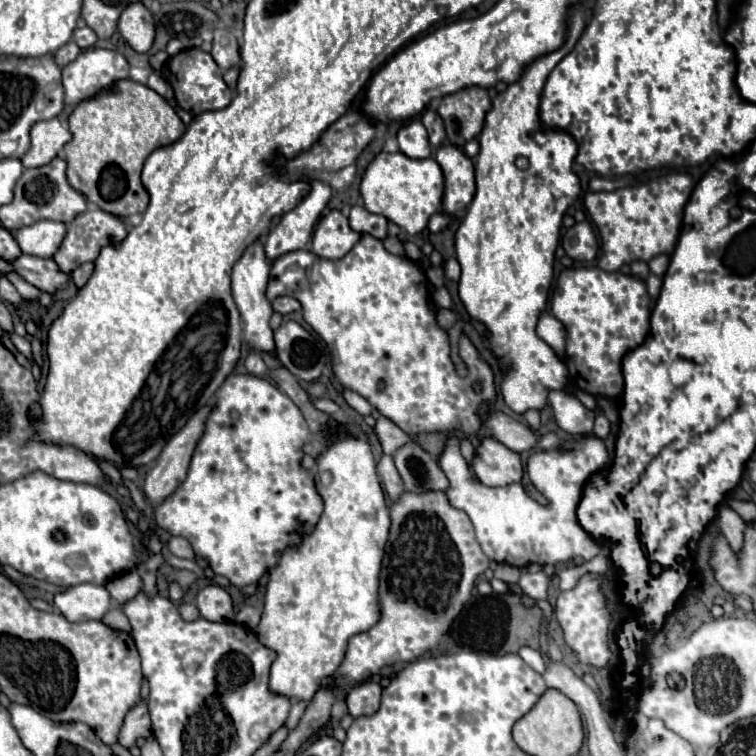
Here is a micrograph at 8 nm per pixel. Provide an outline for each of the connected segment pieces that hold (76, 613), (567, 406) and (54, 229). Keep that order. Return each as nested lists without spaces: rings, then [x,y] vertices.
[[[83,583],[71,587],[65,593],[57,593],[53,605],[63,617],[79,623],[89,619],[103,619],[103,615],[113,607],[113,601],[103,585]]]
[[[549,391],[547,399],[553,407],[555,421],[563,431],[571,435],[591,435],[593,433],[595,413],[583,407],[573,393]]]
[[[37,221],[35,225],[17,231],[15,239],[25,255],[49,259],[59,249],[65,237],[65,225],[59,221]]]

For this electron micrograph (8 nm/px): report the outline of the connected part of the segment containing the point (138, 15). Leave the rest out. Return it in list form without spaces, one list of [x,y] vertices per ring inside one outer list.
[[[141,3],[127,5],[117,21],[119,33],[139,53],[145,53],[155,39],[155,23],[151,13]]]

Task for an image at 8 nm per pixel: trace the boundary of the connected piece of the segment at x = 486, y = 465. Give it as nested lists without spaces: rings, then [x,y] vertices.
[[[483,439],[473,459],[473,471],[483,485],[501,487],[509,483],[519,483],[523,475],[523,465],[519,455],[505,449],[505,445],[501,445],[499,441]]]

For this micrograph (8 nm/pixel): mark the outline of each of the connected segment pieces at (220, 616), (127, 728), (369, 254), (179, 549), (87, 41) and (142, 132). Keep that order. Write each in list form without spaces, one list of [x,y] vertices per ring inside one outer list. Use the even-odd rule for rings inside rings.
[[[207,585],[195,595],[195,605],[201,617],[209,621],[233,621],[233,603],[229,593],[219,585]]]
[[[137,703],[125,717],[117,743],[121,747],[133,747],[139,737],[149,737],[151,735],[151,721],[149,721],[149,711],[145,703]]]
[[[363,233],[361,239],[359,239],[359,243],[357,243],[345,257],[335,259],[335,263],[323,261],[323,259],[319,259],[319,257],[317,257],[315,253],[311,253],[311,251],[293,251],[293,253],[287,253],[287,255],[279,257],[277,261],[273,261],[271,279],[269,279],[269,287],[267,287],[267,297],[269,297],[269,301],[273,301],[273,299],[279,297],[279,295],[291,295],[291,297],[295,297],[297,301],[299,301],[299,297],[301,297],[299,303],[301,303],[301,307],[303,307],[303,317],[305,317],[305,321],[321,335],[321,339],[327,343],[327,349],[329,349],[329,353],[331,353],[331,357],[333,357],[333,359],[331,359],[331,363],[333,363],[331,367],[333,367],[333,373],[335,373],[335,377],[339,379],[339,383],[341,383],[345,389],[355,391],[355,393],[359,393],[361,397],[365,397],[371,405],[375,405],[375,407],[379,409],[379,413],[381,413],[383,417],[387,417],[389,421],[393,421],[393,423],[395,423],[397,427],[401,427],[405,433],[409,433],[409,435],[417,435],[417,433],[447,433],[447,435],[449,435],[449,433],[453,433],[453,431],[461,431],[463,435],[473,437],[473,435],[477,435],[477,433],[481,431],[481,425],[483,425],[483,407],[489,407],[489,405],[495,403],[495,399],[497,399],[493,369],[491,369],[491,365],[489,365],[487,361],[483,361],[483,359],[479,357],[479,353],[477,353],[475,345],[471,343],[471,339],[469,339],[467,335],[461,335],[461,337],[459,337],[459,357],[461,357],[461,361],[463,361],[465,367],[467,367],[467,375],[461,377],[461,375],[457,373],[455,363],[453,363],[453,359],[451,359],[449,335],[447,335],[445,329],[439,327],[435,309],[433,309],[433,305],[431,305],[431,283],[427,283],[425,271],[423,271],[415,261],[411,263],[411,259],[407,259],[407,257],[397,257],[397,255],[389,253],[389,251],[383,247],[383,241],[381,241],[381,239]],[[477,379],[483,381],[481,393],[473,393],[473,391],[471,391],[471,383],[477,381]],[[379,383],[383,383],[383,389],[377,389]]]
[[[171,537],[169,539],[169,551],[177,557],[183,557],[183,559],[195,559],[195,553],[193,553],[193,547],[189,545],[189,541],[185,541],[183,537]]]
[[[79,27],[79,29],[75,29],[75,33],[73,33],[73,41],[75,41],[81,49],[89,49],[89,47],[95,45],[97,35],[95,35],[93,29],[89,29],[89,27]]]
[[[129,79],[115,81],[113,87],[81,101],[69,115],[73,139],[65,145],[67,179],[73,189],[111,215],[143,213],[149,203],[141,183],[143,163],[157,147],[175,143],[185,129],[175,109],[157,91]]]

